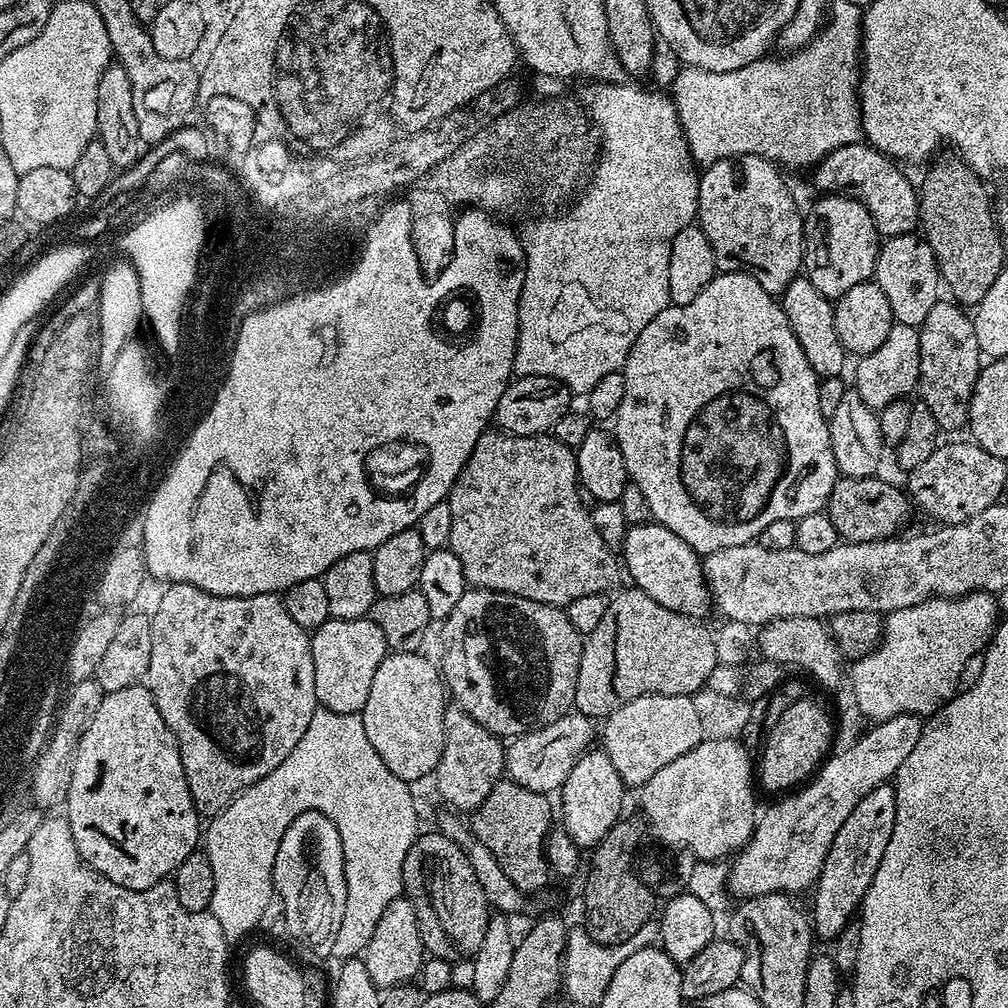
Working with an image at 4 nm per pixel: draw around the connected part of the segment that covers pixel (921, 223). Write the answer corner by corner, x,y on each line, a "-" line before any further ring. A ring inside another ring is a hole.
951,155
945,160
933,159
932,169
925,174
924,181
919,181
918,228
930,250
934,250
940,279
947,291
952,291
951,299
961,306
975,306
1005,268
1006,246
1000,241
992,217
992,200
984,189
985,181
959,155

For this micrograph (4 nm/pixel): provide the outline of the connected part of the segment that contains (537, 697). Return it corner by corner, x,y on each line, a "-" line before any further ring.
469,587
458,598
458,606
450,610
448,617
439,625
440,628
440,660
438,667
440,675
446,685
446,692
449,697
454,699
455,707
462,709
474,722
486,726
490,734
501,738
515,738
538,730
542,726
550,726
550,722
558,722
567,712
573,711
574,708
574,690
578,682
578,666
582,662
582,650
584,649
585,637
580,635
578,630
570,622
567,611
563,607
554,604
543,604
542,602
530,602
530,598
518,598
514,594
505,592
495,592
485,588

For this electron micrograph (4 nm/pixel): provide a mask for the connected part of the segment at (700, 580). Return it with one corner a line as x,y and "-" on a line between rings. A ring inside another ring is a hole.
655,522
633,524
628,529
622,545
622,564
632,575
631,583
641,588
654,602
666,606
683,616
704,618
710,612
708,581
704,579
704,566
701,557
678,534
666,530
666,526

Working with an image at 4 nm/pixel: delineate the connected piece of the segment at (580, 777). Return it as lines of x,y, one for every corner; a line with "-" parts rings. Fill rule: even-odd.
593,747
577,758
574,762
574,770
570,770
566,782
558,790
558,797
560,796
558,812
559,815
560,812
564,815
562,828
563,831
570,834
570,838
577,848
591,850
595,848
598,842
602,842
602,838
606,838
606,834
616,825
616,821
621,819
623,812
620,811
624,808
624,792
626,792
626,785
622,782
618,770
614,770
614,762
610,762
610,758
604,753
603,747

